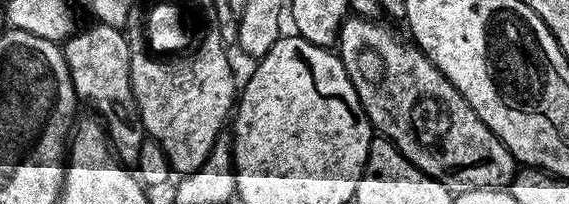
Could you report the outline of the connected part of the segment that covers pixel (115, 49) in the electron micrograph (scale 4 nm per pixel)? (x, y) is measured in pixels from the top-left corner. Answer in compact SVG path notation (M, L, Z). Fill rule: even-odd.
M93 22L90 28L74 31L64 41L65 61L71 74L73 88L78 97L89 99L96 119L105 129L106 137L122 165L136 165L140 150L147 140L147 133L135 102L131 86L131 62L129 61L129 38L122 29L112 28L110 24Z

